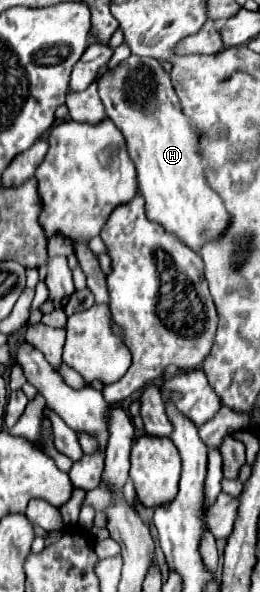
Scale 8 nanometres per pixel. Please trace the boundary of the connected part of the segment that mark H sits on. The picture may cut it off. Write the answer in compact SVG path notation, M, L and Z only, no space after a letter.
M130 56L122 60L110 74L104 74L102 78L98 78L98 92L104 102L106 116L120 128L120 132L126 138L128 154L138 172L138 190L146 200L148 220L162 224L162 228L178 236L182 244L186 244L194 252L200 252L200 248L206 242L218 240L230 224L230 214L224 208L224 202L220 200L220 196L206 180L206 160L198 150L198 136L190 126L188 116L184 116L180 108L176 90L172 88L170 74L154 58Z

